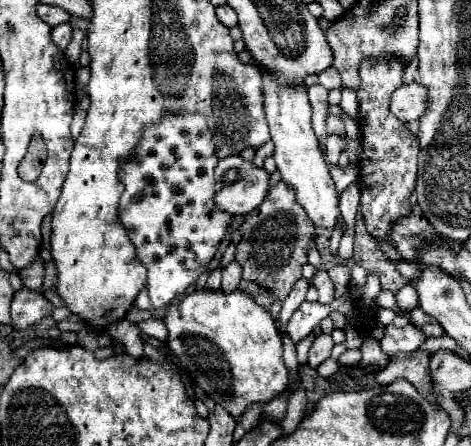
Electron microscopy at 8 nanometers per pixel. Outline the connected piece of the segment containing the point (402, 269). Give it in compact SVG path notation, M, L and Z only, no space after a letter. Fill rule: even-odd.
M404 260L392 263L397 268L397 270L409 281L416 280L420 276L420 268L416 264Z

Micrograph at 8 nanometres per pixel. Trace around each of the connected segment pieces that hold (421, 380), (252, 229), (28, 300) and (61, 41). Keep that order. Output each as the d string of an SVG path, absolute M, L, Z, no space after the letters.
M415 350L415 352L399 352L395 356L389 356L389 364L375 376L379 384L389 384L397 378L409 380L417 390L421 390L423 396L427 396L433 404L435 394L431 388L431 376L429 376L429 352L427 350Z
M285 182L275 184L269 190L269 200L243 218L245 220L239 226L241 242L235 250L235 260L243 268L243 280L267 288L277 300L285 300L295 282L303 278L301 270L307 264L307 252L317 238L313 222L295 200L295 190Z
M21 288L15 292L13 302L11 302L11 318L15 328L29 328L37 324L41 318L49 316L53 310L51 302L37 290Z
M61 24L61 26L55 26L51 36L53 36L53 42L59 46L59 48L65 48L71 40L71 24Z

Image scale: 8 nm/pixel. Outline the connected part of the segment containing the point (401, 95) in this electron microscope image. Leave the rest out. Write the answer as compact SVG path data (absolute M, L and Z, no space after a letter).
M419 82L403 84L391 96L391 112L405 124L419 120L427 110L427 100L429 96L423 84Z

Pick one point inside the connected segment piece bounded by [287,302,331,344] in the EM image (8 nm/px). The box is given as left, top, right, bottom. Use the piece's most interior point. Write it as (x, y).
(310, 314)

